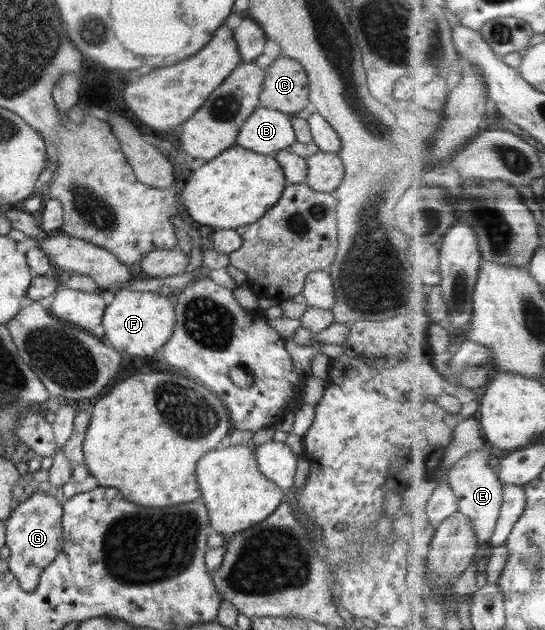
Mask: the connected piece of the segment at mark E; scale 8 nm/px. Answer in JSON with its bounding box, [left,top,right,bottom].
[450,451,504,544]

